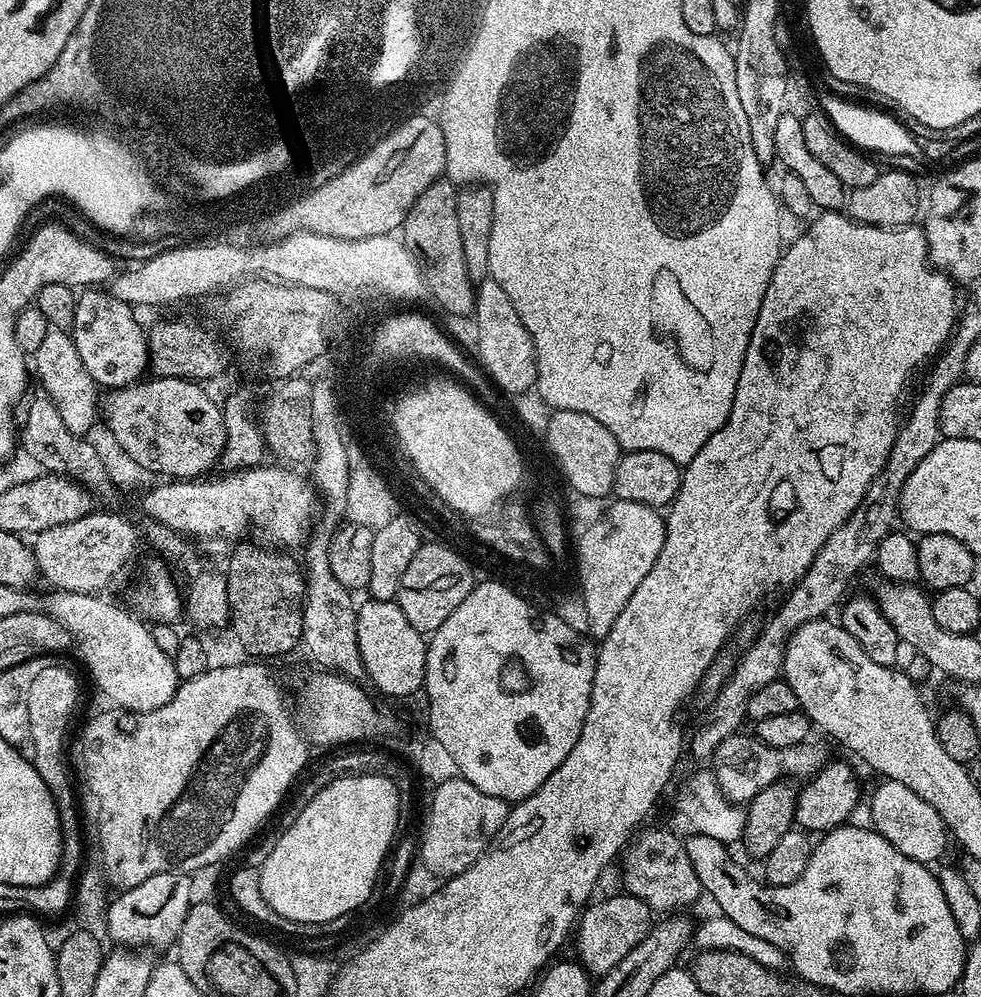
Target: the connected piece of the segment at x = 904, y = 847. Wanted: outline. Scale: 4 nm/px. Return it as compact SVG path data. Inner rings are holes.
M884 780L876 788L872 796L871 827L881 832L890 843L906 858L914 858L920 864L935 865L935 860L944 852L944 847L950 844L948 829L944 827L942 818L930 802L922 802L914 790L902 786L902 782Z

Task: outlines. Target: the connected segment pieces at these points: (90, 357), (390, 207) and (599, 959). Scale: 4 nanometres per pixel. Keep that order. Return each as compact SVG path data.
M96 286L77 295L70 335L78 350L78 358L82 358L82 366L86 366L90 378L94 378L101 389L126 388L137 383L149 371L146 328L132 317L132 312L133 305Z
M414 120L382 142L364 162L348 170L330 184L313 187L296 201L285 204L272 220L272 242L292 233L312 232L343 240L387 236L395 233L405 220L418 194L443 177L447 164L442 154L438 123Z
M627 894L619 895L589 903L577 919L574 929L574 956L589 977L599 978L614 970L614 966L618 966L618 962L622 962L622 958L626 958L626 954L630 954L630 950L634 950L634 946L642 942L642 938L646 938L653 926L654 913L646 902Z

